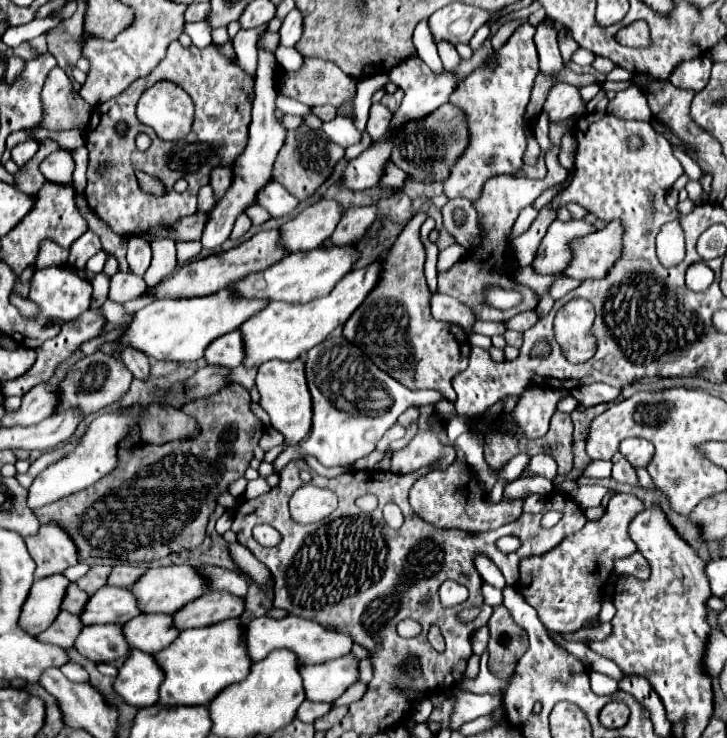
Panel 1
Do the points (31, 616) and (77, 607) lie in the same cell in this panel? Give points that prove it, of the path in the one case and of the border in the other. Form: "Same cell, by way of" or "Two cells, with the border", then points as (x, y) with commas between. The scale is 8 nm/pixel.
Two cells, with the border (61, 610), (61, 602), (64, 600), (65, 594), (67, 593), (68, 587), (71, 585), (71, 582)

